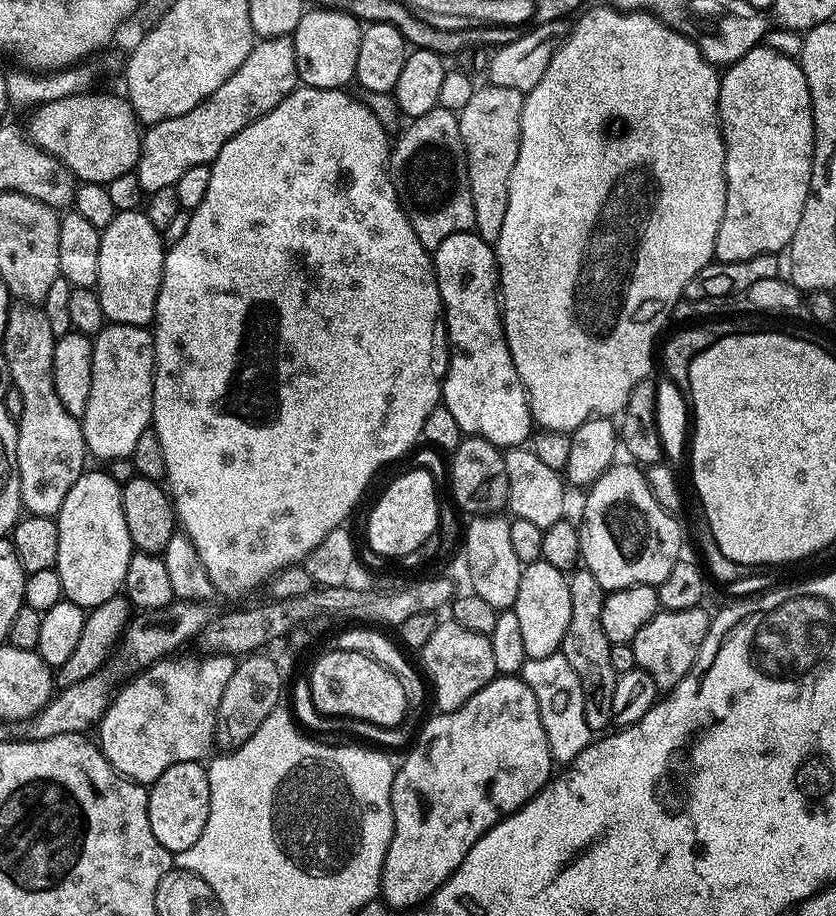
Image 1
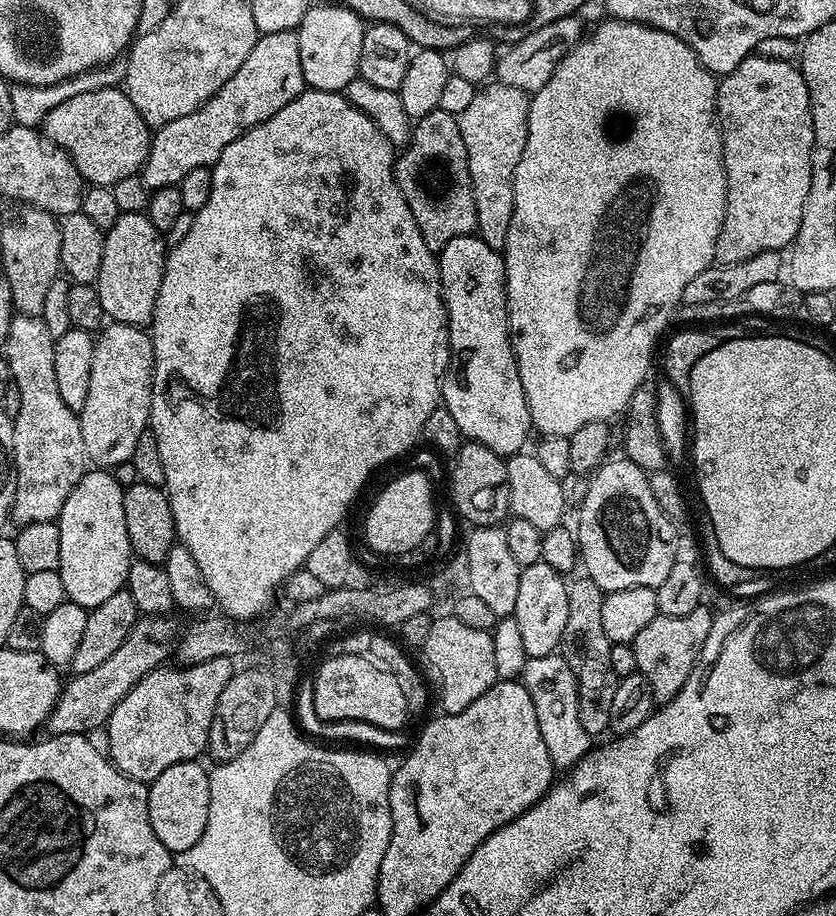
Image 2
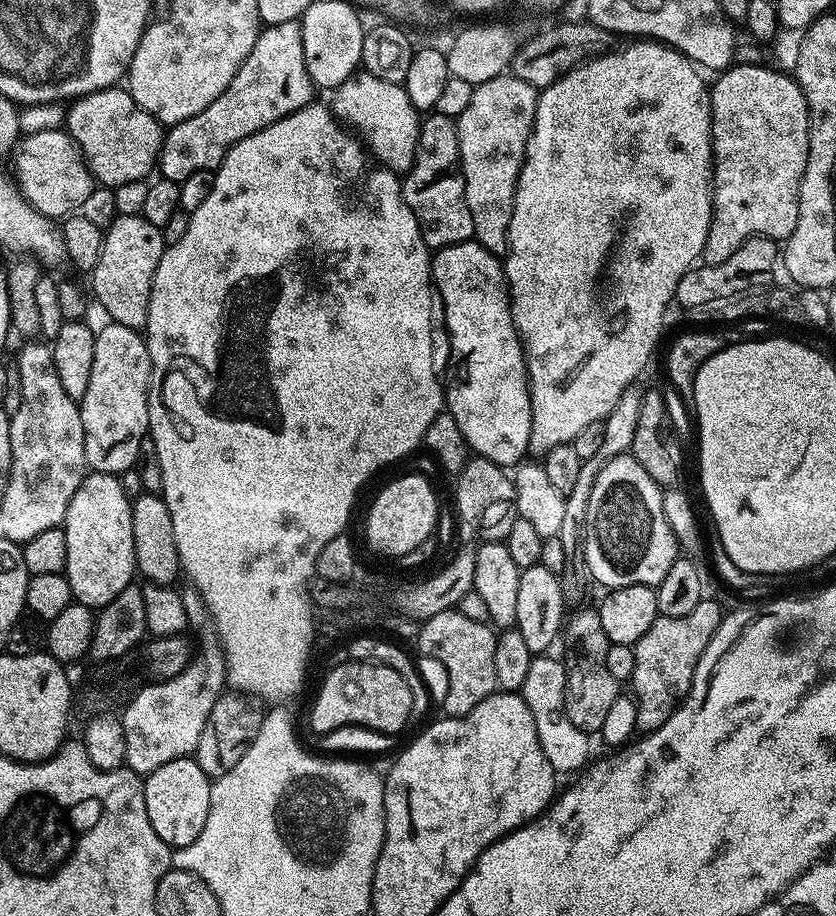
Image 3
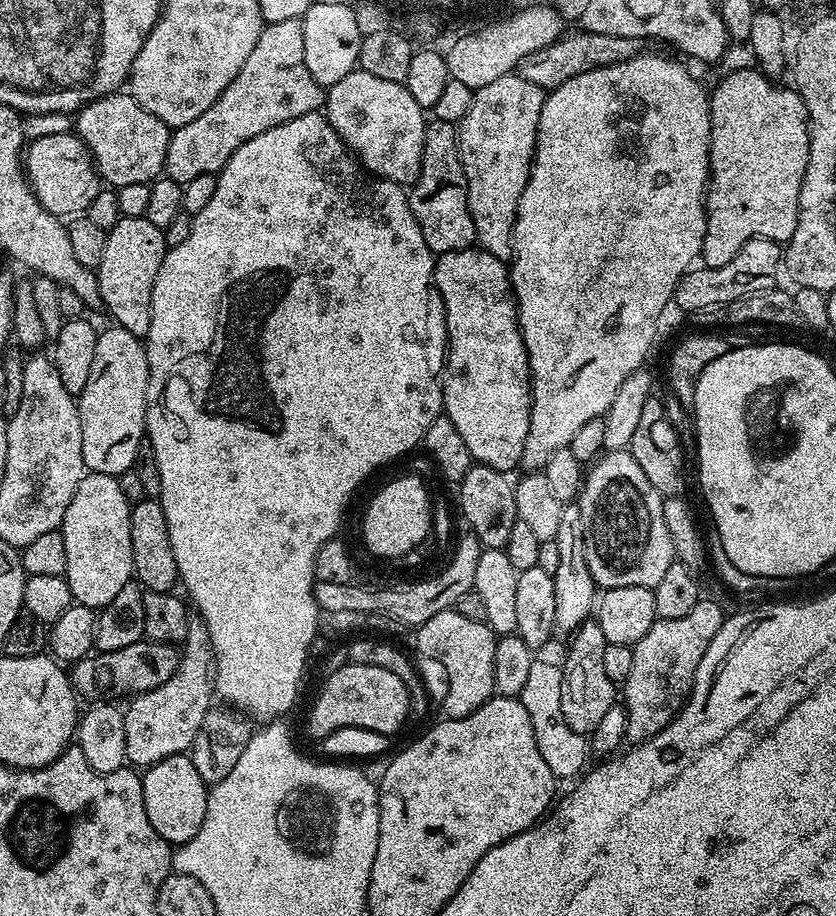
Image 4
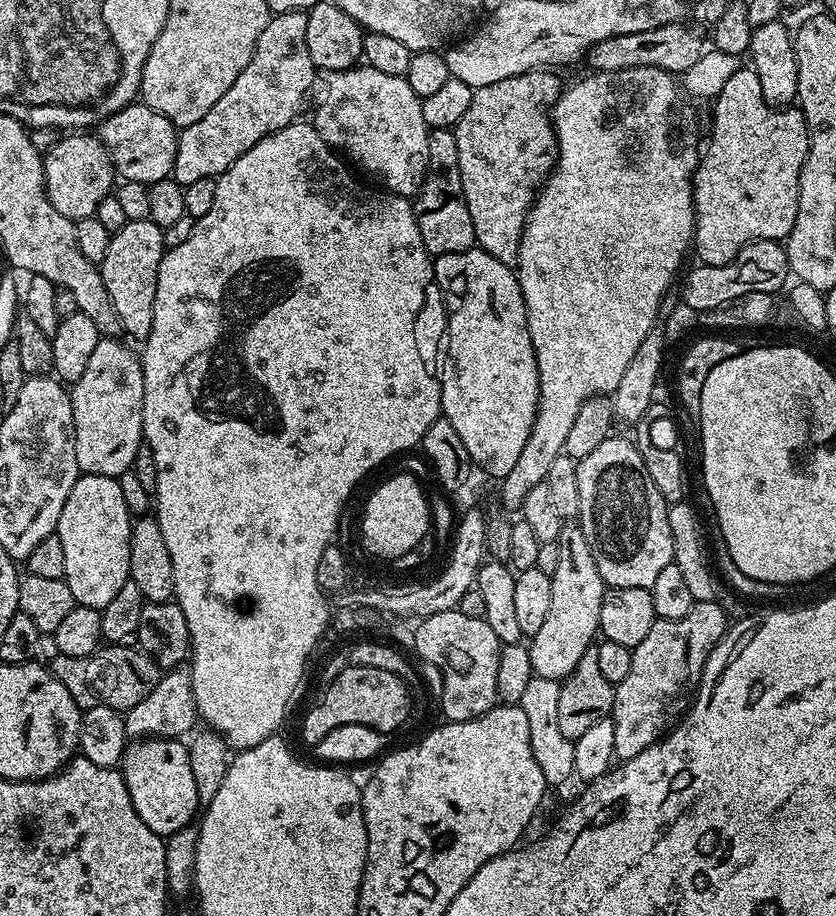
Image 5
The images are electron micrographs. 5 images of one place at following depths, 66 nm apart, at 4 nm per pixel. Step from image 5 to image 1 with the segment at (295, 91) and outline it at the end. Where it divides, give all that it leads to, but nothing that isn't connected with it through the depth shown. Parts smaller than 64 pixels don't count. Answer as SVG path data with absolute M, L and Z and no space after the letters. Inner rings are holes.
M271 36L253 43L250 54L242 66L210 98L206 98L194 110L178 114L178 118L166 118L151 125L143 133L140 142L140 161L134 169L145 194L163 188L175 188L178 178L193 166L211 165L218 158L218 150L238 134L250 122L270 114L278 102L285 100L298 87L296 59L291 36Z

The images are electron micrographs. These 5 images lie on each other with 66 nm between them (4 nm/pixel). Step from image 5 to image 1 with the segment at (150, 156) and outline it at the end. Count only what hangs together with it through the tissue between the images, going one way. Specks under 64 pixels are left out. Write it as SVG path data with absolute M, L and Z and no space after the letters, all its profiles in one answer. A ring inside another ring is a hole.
M81 94L58 98L57 101L39 103L31 109L32 117L28 120L26 135L32 143L44 152L49 152L69 168L77 181L86 184L107 185L114 178L122 178L122 174L133 171L140 161L140 142L142 125L136 119L136 111L123 95L120 96L90 96Z

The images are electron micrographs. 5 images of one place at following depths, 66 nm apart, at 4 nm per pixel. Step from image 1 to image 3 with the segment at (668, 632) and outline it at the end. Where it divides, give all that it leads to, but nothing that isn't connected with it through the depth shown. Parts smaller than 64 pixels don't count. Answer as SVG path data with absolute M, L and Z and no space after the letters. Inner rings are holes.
M705 598L698 602L698 606L694 606L694 610L690 610L690 614L682 614L682 618L657 616L654 626L642 634L634 646L634 674L630 681L640 707L636 727L641 733L647 734L662 726L673 710L680 706L684 695L692 688L694 670L721 622L719 602Z

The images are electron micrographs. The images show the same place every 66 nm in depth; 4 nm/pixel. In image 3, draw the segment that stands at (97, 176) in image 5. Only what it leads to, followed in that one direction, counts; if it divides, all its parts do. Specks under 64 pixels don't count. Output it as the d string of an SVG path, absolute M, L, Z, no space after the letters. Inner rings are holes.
M60 128L21 135L10 153L10 159L16 187L32 208L49 218L67 218L79 213L82 202L86 202L94 186L92 171L88 169L79 146L67 131Z

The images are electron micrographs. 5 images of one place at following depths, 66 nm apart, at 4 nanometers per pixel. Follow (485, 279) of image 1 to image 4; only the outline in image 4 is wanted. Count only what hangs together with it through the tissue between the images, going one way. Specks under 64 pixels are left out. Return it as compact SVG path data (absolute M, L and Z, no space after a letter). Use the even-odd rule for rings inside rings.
M473 246L471 248L463 248L462 250L454 250L453 252L441 252L435 257L434 260L434 286L442 294L444 299L444 305L446 306L446 322L448 323L448 355L444 361L444 370L442 373L442 391L444 394L444 410L443 415L450 418L450 422L454 422L455 428L458 429L458 434L462 434L462 439L466 441L466 450L470 450L473 461L477 464L485 464L490 466L493 472L502 472L505 474L511 473L511 468L514 469L519 465L522 458L522 446L526 446L526 434L528 433L528 427L530 426L530 414L532 413L532 378L528 374L528 355L526 354L526 346L524 345L524 339L520 333L520 323L516 317L516 298L512 294L512 277L510 275L510 268L505 261L494 258L494 254L485 252L483 248L479 246Z

